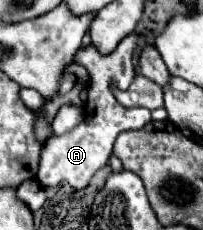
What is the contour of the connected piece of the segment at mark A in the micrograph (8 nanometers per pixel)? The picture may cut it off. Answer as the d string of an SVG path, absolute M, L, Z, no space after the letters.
M129 34L125 36L125 40L121 40L117 50L109 56L101 56L93 46L81 48L77 52L75 62L85 66L91 74L91 84L87 88L89 98L85 104L85 120L79 126L75 126L71 132L59 138L49 138L45 142L41 164L39 164L39 174L37 174L37 180L41 186L57 186L59 182L67 182L75 190L85 188L91 176L107 164L117 134L125 130L139 130L151 122L149 110L129 110L121 106L117 98L113 96L113 86L119 90L127 90L135 76L135 66L131 60L135 46L137 46L137 36Z

